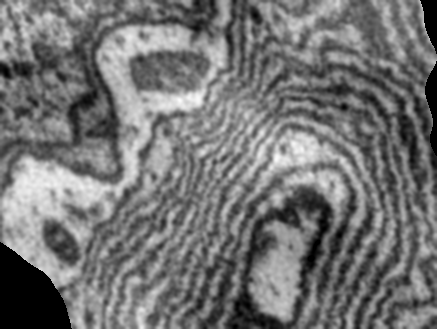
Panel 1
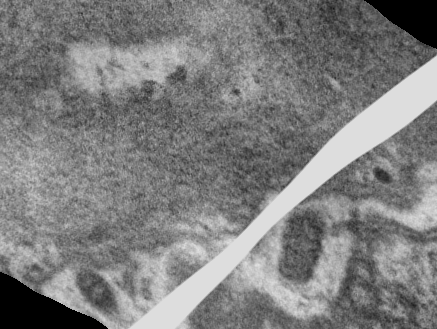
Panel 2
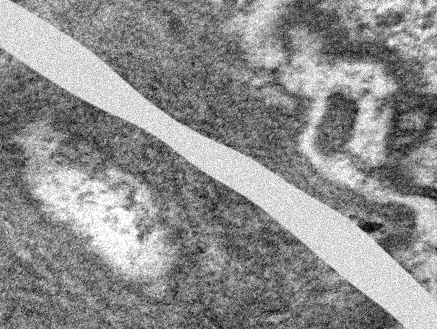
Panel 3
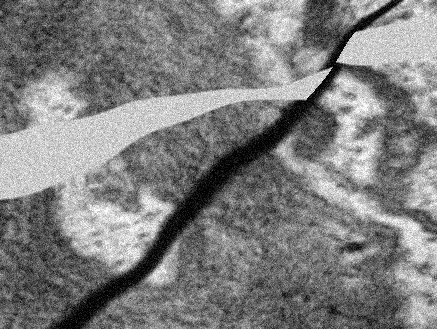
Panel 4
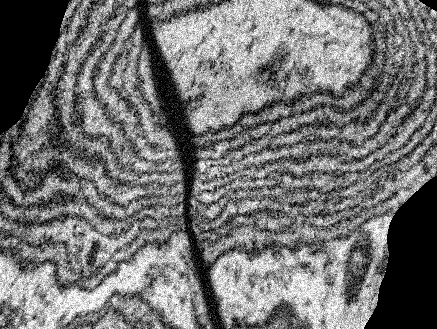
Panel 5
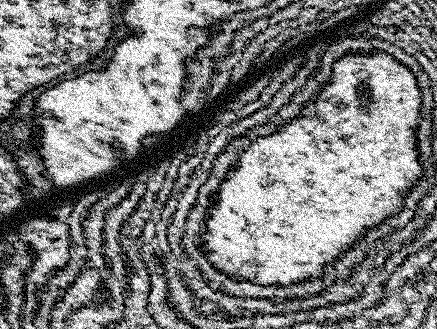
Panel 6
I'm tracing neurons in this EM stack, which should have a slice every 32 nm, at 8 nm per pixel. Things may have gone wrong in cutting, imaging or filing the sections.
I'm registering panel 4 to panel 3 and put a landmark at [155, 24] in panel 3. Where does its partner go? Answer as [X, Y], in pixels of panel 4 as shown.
[152, 19]

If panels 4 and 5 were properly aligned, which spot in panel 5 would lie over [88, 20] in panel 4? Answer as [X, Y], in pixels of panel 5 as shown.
[379, 117]

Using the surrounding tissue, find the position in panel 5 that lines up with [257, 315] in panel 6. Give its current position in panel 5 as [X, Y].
[123, 36]

